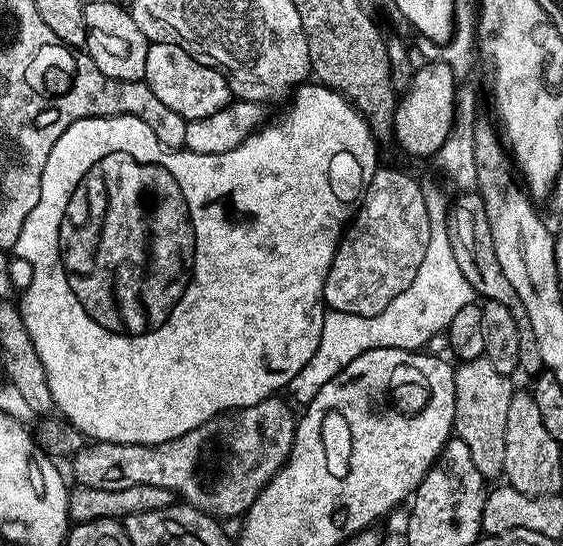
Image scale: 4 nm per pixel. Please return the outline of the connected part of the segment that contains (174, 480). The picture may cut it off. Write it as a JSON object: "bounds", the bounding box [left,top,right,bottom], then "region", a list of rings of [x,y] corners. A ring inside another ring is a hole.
{"bounds":[72,396,296,519],"region":[[[278,396],[265,398],[260,404],[245,406],[243,410],[218,414],[207,420],[203,426],[192,428],[192,432],[184,432],[184,436],[176,440],[168,440],[155,446],[91,441],[72,459],[74,482],[79,486],[98,489],[131,488],[140,484],[156,485],[177,491],[177,497],[185,505],[194,506],[205,514],[211,514],[213,518],[241,519],[246,509],[256,500],[256,496],[260,496],[262,489],[272,480],[272,476],[276,476],[276,472],[286,463],[294,443],[296,414],[290,411],[289,401],[281,402],[280,399]]]}

